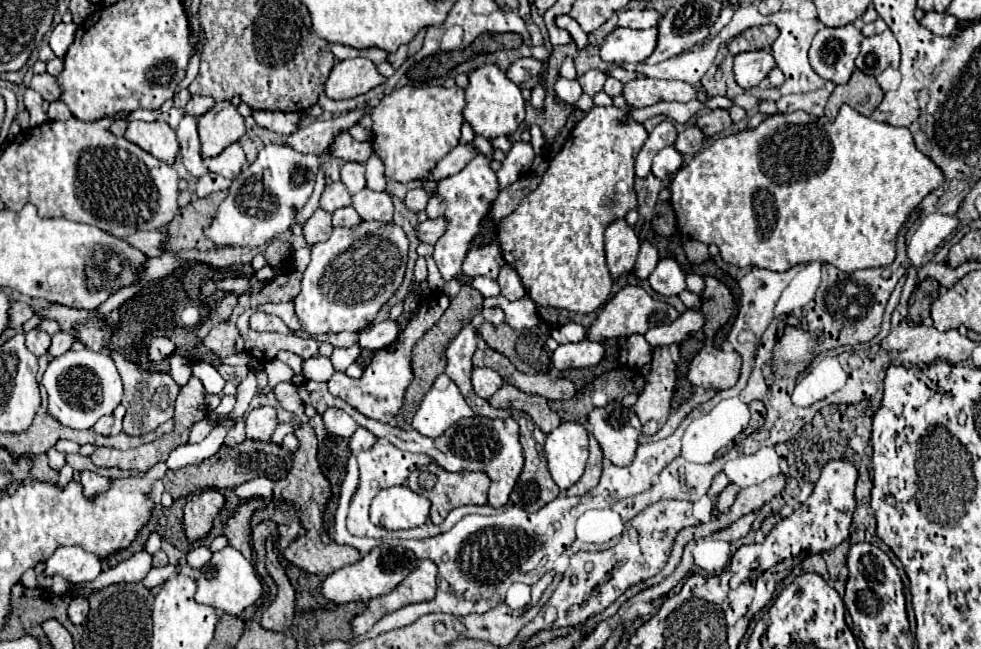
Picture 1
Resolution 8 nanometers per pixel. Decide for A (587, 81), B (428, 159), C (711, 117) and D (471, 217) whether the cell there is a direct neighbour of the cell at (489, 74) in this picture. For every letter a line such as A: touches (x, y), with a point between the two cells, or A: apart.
A: apart
B: touches (464, 107)
C: apart
D: touches (483, 135)

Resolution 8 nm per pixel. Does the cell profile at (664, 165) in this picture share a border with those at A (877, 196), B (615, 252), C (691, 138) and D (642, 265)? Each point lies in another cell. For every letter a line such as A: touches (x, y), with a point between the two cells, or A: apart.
A: touches (678, 169)
B: apart
C: touches (678, 151)
D: apart

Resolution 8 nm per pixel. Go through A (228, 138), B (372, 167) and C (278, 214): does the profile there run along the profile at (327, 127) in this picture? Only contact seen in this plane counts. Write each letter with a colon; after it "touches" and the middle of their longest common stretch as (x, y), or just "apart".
A: apart
B: apart
C: touches (302, 151)

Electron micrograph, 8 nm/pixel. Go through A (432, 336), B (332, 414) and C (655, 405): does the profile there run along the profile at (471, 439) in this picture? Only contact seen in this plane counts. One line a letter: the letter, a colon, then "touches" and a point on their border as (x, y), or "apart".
A: touches (400, 427)
B: touches (345, 411)
C: apart

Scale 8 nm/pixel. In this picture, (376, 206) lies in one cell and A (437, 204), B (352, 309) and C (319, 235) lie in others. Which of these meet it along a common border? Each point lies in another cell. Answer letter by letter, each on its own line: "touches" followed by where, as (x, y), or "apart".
A: apart
B: touches (377, 221)
C: apart

